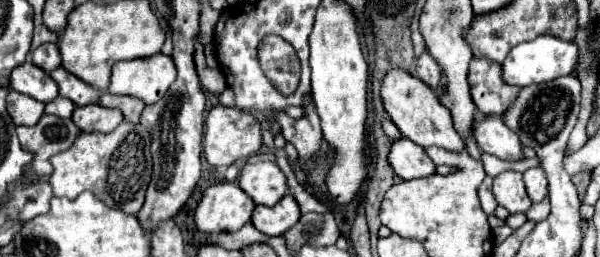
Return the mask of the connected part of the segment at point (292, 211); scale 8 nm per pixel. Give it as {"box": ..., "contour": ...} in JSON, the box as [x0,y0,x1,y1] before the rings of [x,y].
{"box":[252,194,300,236],"contour":[[[286,194],[276,206],[256,206],[252,214],[252,224],[268,236],[280,236],[300,220],[298,202]]]}

